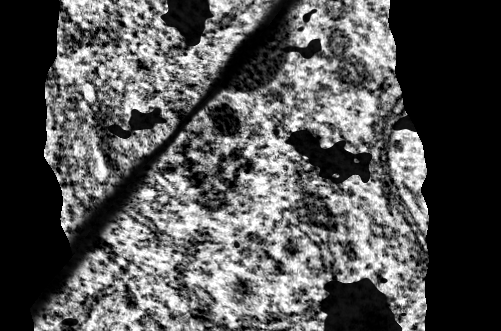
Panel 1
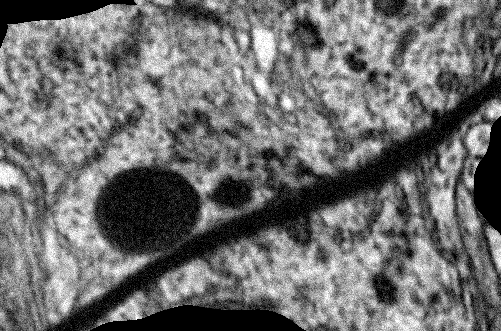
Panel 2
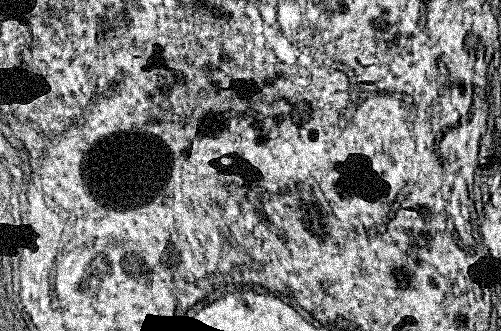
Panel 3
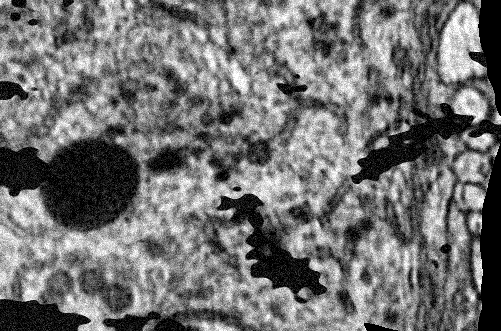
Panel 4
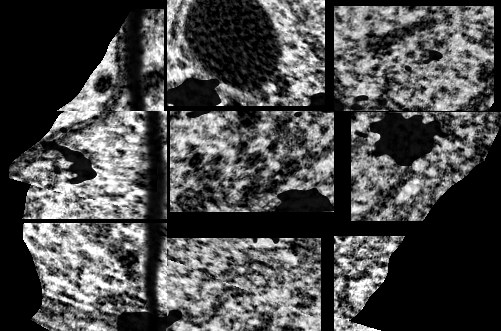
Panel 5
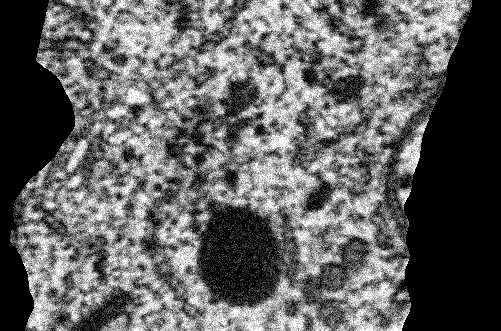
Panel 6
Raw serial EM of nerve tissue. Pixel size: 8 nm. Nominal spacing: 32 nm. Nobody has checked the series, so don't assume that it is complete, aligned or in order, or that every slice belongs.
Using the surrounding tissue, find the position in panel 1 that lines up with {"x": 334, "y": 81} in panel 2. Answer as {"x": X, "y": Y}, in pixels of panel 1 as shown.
{"x": 122, "y": 232}

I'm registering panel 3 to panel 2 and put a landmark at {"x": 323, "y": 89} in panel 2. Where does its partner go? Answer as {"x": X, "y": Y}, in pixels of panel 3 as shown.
{"x": 344, "y": 50}

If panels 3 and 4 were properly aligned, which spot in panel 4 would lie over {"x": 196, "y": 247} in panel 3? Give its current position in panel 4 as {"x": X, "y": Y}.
{"x": 147, "y": 287}

